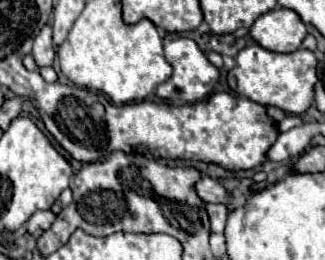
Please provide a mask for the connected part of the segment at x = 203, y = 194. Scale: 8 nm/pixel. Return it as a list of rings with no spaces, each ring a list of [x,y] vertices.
[[[201,176],[195,182],[195,192],[203,202],[227,202],[227,190],[209,176]]]

